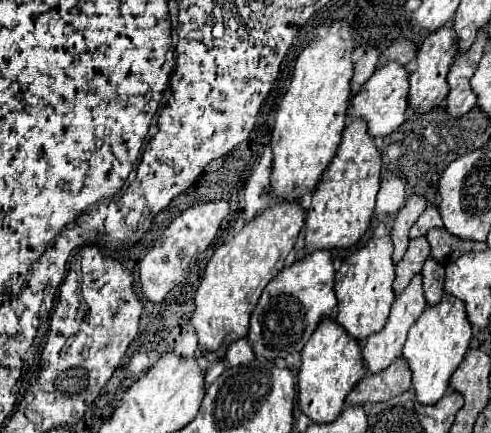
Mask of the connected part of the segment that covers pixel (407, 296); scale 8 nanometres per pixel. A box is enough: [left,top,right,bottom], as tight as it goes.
[361,274,425,374]

